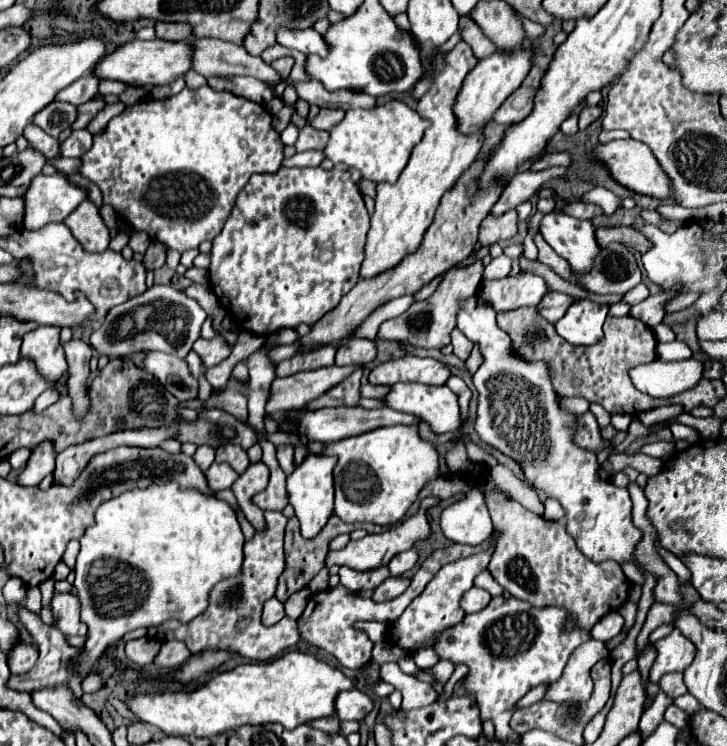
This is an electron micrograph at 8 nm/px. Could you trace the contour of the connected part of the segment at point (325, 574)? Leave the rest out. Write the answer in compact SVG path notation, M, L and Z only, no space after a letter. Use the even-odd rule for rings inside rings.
M324 567L312 580L309 582L308 587L312 594L325 590L328 586L330 574L329 569Z

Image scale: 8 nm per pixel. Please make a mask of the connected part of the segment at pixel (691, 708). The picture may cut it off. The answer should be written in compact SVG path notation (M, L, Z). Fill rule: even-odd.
M691 694L679 696L679 698L675 700L675 704L677 704L681 710L685 710L689 716L695 716L695 714L699 714L699 712L705 710L705 708L699 704L699 700L695 700L695 696L691 696Z

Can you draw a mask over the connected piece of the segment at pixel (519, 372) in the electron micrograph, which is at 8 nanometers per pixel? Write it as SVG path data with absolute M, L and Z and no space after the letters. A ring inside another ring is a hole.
M475 296L463 304L459 310L459 322L457 328L481 350L483 364L473 376L473 384L479 392L477 398L477 420L475 420L475 432L479 434L479 440L483 444L489 444L491 448L499 450L501 454L513 458L523 474L529 486L543 490L549 498L559 500L559 504L565 510L565 522L567 532L575 538L577 548L593 562L635 562L633 548L639 542L641 532L631 522L631 498L627 488L619 488L609 480L603 480L599 476L599 462L595 452L585 450L575 444L575 434L579 430L579 416L567 412L561 402L559 394L553 388L553 376L551 368L545 360L527 360L523 358L515 348L511 336L497 326L497 314L493 308L485 308L485 304Z

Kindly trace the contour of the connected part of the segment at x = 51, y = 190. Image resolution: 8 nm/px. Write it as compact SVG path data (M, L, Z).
M65 172L53 176L39 174L23 198L27 202L23 226L27 230L39 230L51 222L63 222L83 200L87 200L87 190L73 184Z

